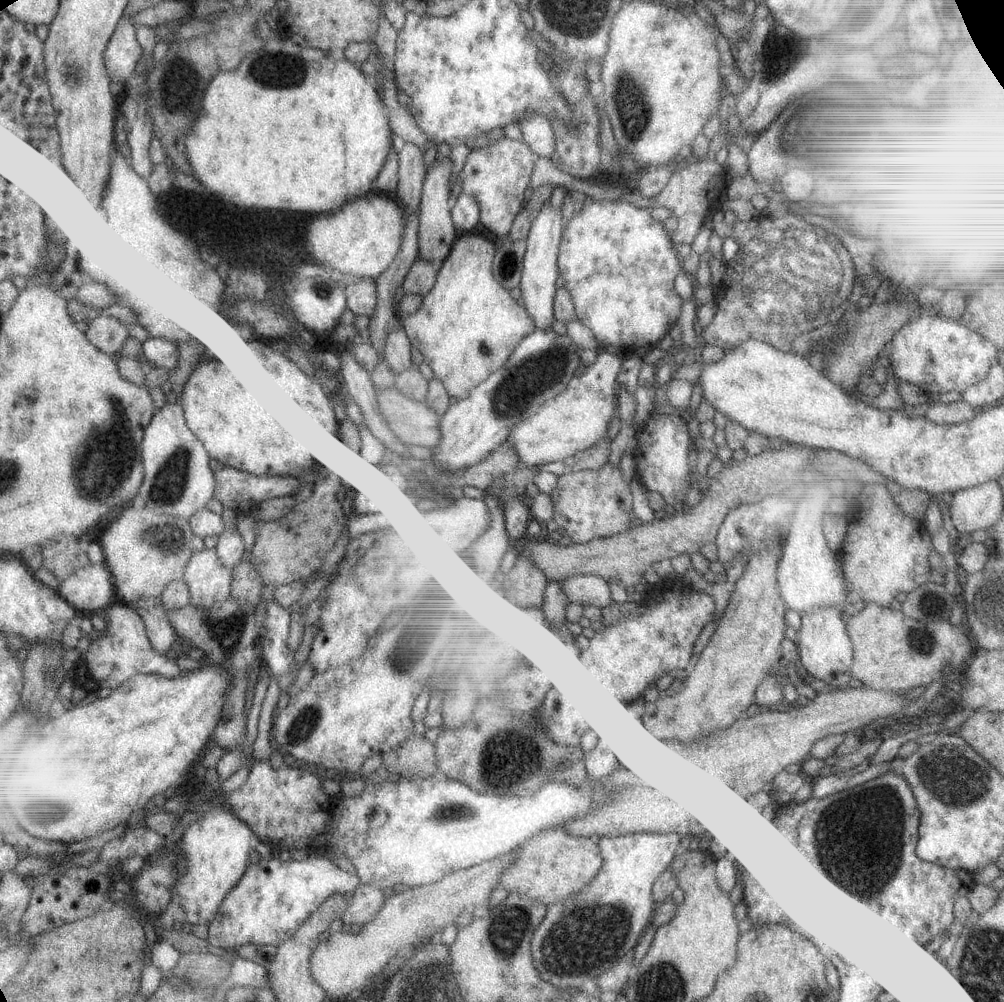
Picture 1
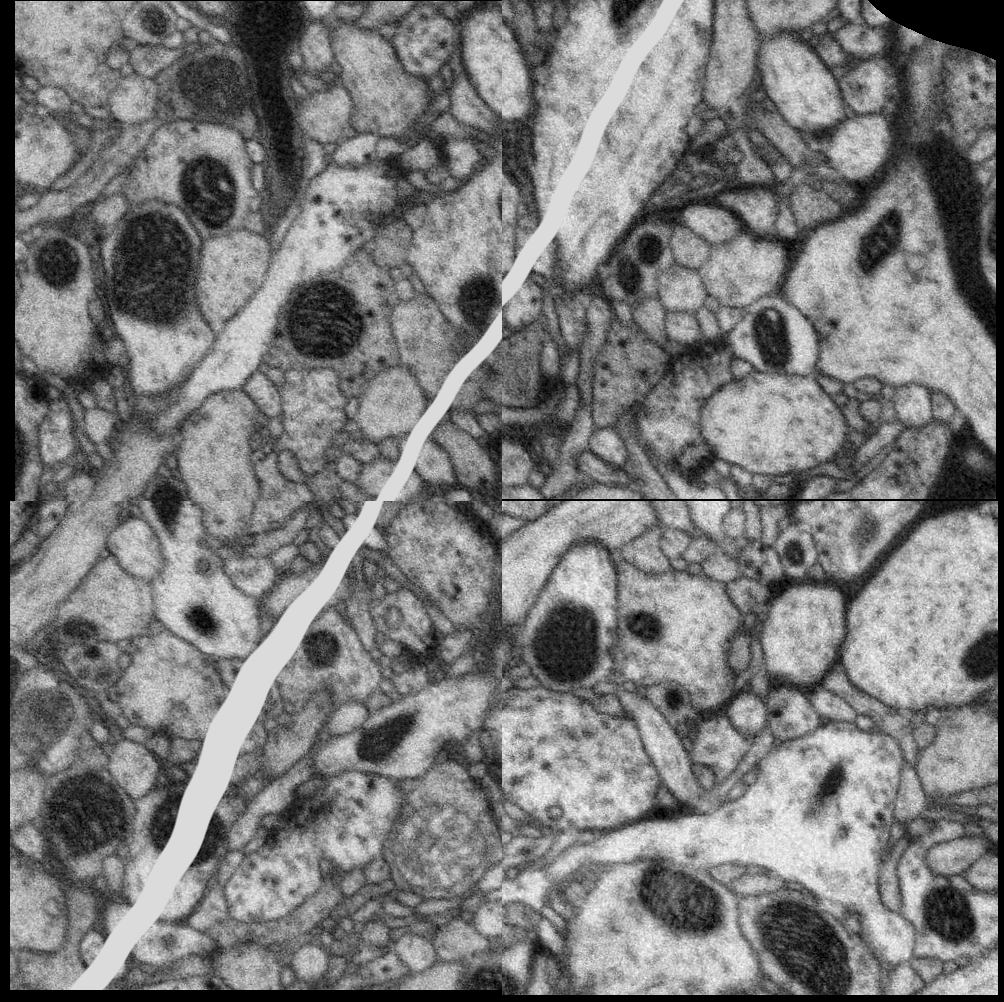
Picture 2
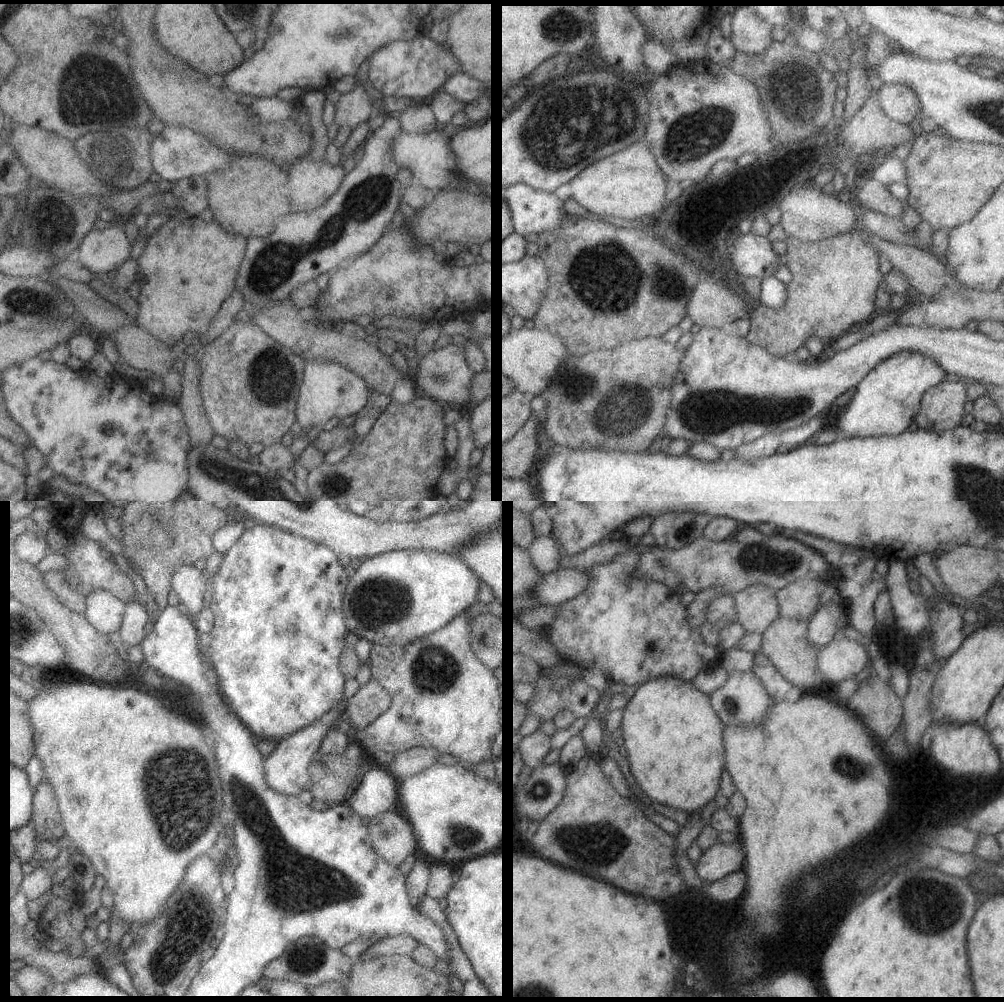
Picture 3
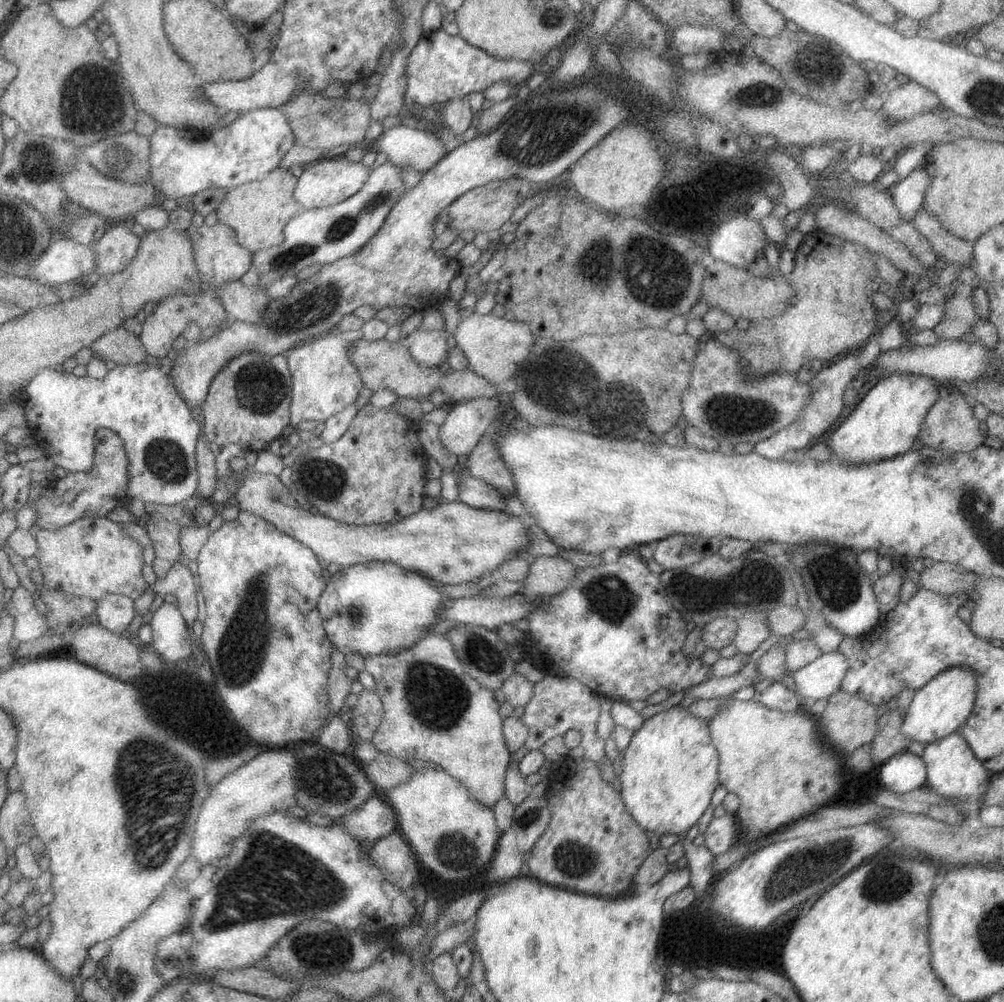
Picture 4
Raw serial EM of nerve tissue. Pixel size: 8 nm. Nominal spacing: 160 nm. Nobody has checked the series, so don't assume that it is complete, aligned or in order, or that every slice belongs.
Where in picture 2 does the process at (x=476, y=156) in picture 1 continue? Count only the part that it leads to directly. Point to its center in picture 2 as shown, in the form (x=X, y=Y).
(x=718, y=746)

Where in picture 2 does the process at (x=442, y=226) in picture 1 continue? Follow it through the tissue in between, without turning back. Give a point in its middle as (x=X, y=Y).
(x=790, y=715)

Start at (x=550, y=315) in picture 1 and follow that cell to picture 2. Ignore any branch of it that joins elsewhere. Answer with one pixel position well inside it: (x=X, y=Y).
(x=674, y=769)

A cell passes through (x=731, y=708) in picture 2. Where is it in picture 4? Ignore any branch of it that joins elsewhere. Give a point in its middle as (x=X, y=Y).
(x=377, y=820)

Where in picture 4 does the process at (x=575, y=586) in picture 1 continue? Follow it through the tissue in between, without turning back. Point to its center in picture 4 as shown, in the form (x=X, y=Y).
(x=428, y=347)

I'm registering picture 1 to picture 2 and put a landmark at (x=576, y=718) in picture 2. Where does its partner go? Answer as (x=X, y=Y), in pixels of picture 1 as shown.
(x=585, y=296)

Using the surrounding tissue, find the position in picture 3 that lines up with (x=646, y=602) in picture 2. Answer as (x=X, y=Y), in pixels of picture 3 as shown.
(x=464, y=648)

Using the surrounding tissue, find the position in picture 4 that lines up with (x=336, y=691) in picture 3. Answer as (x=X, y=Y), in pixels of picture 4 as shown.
(x=336, y=695)

